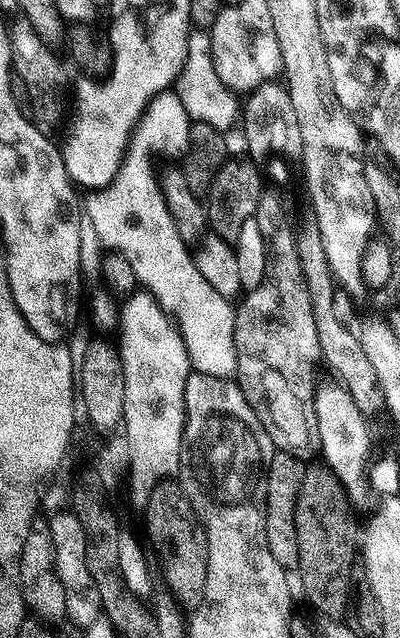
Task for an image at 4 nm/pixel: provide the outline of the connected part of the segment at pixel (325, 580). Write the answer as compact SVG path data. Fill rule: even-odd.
M318 466L304 474L301 493L297 493L297 503L293 506L299 554L297 576L312 609L320 611L324 620L335 621L349 611L349 592L353 587L351 562L357 559L357 531L355 535L353 508L347 502L341 481L326 466Z

